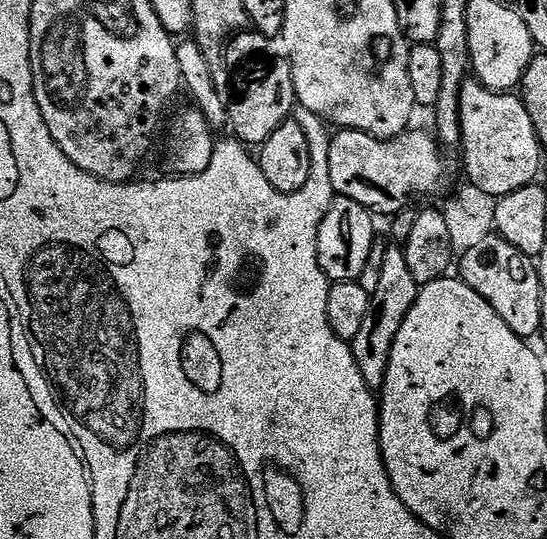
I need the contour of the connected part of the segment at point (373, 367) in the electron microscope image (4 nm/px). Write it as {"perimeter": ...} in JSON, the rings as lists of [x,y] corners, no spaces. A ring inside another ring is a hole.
{"perimeter":[[[387,246],[381,269],[381,279],[377,290],[371,293],[369,315],[355,340],[350,341],[353,358],[357,358],[357,366],[361,370],[361,378],[372,390],[382,389],[385,382],[385,370],[389,370],[389,354],[393,350],[393,342],[397,338],[397,330],[401,330],[401,322],[405,322],[405,314],[417,302],[420,285],[409,270],[409,262],[405,262],[402,247]]]}

